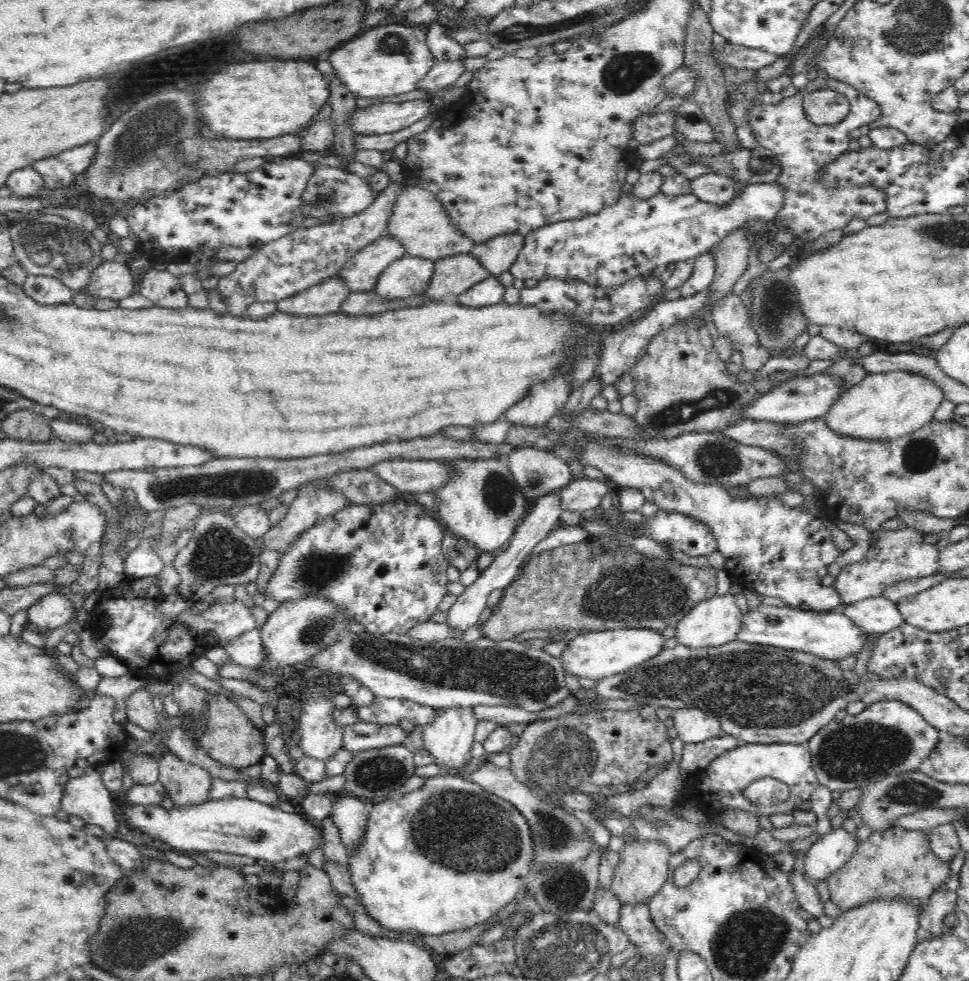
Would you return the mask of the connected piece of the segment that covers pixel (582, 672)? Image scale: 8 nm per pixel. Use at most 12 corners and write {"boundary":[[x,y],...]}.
{"boundary":[[648,628],[602,629],[568,641],[560,659],[578,679],[626,672],[662,652]]}

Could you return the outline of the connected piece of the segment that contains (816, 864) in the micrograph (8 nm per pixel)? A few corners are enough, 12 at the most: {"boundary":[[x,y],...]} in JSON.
{"boundary":[[843,827],[820,836],[802,873],[827,880],[850,860],[858,835]]}

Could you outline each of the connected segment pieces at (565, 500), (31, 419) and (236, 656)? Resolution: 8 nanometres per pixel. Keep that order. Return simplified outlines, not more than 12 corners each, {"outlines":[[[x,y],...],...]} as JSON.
{"outlines":[[[576,479],[561,493],[563,511],[598,509],[612,484]],[[30,409],[8,413],[7,438],[39,443],[53,438],[48,418]],[[260,627],[223,648],[240,666],[260,668],[265,652]]]}

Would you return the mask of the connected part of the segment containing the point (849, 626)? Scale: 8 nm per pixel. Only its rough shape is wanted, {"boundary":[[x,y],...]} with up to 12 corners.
{"boundary":[[764,604],[743,616],[742,642],[833,661],[868,633],[844,613]]}

